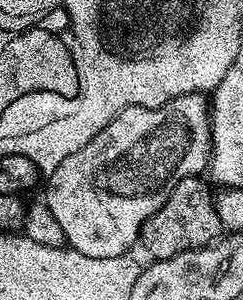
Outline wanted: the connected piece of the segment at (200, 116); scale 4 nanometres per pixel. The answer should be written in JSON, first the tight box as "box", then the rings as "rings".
{"box":[43,93,213,259],"rings":[[[199,93],[181,95],[179,99],[168,101],[166,105],[160,105],[154,109],[151,107],[127,107],[122,113],[115,115],[115,119],[111,119],[111,123],[107,123],[107,127],[103,127],[103,131],[99,131],[99,135],[95,135],[95,139],[91,139],[91,143],[87,143],[87,147],[79,147],[79,151],[68,156],[67,159],[63,159],[63,163],[60,163],[53,172],[48,174],[49,186],[45,189],[43,200],[47,207],[51,207],[51,215],[55,215],[59,227],[63,227],[66,246],[83,255],[91,255],[91,259],[111,259],[112,257],[126,256],[130,252],[129,248],[133,244],[135,246],[138,244],[141,229],[147,223],[147,219],[151,219],[151,215],[155,215],[155,211],[159,211],[159,207],[163,207],[163,203],[167,203],[171,191],[175,191],[179,182],[185,177],[196,177],[208,170],[209,154],[213,148],[211,127],[209,126],[210,108],[210,102]]]}

